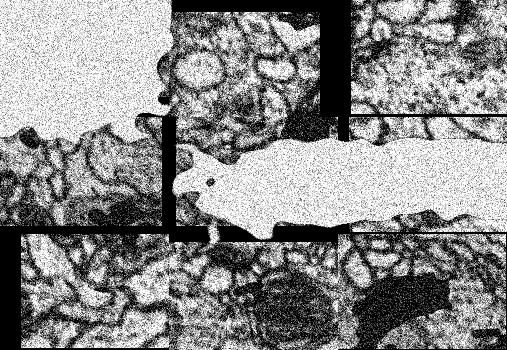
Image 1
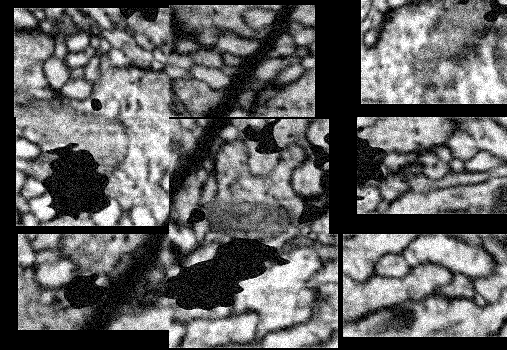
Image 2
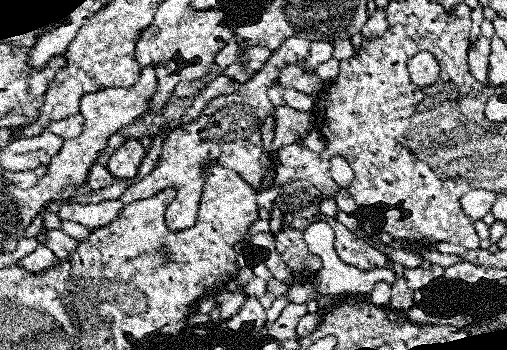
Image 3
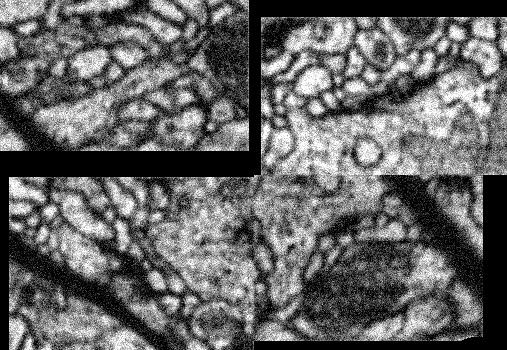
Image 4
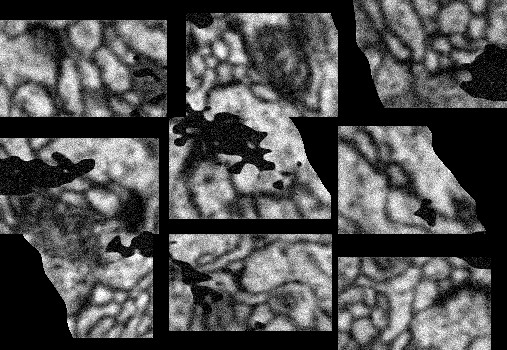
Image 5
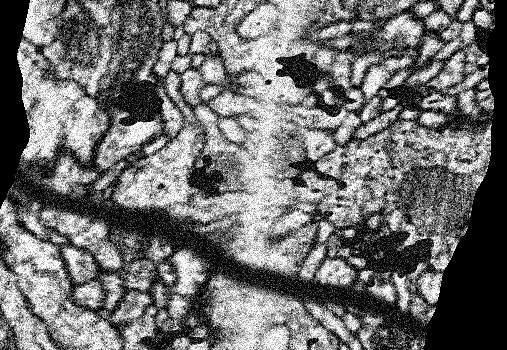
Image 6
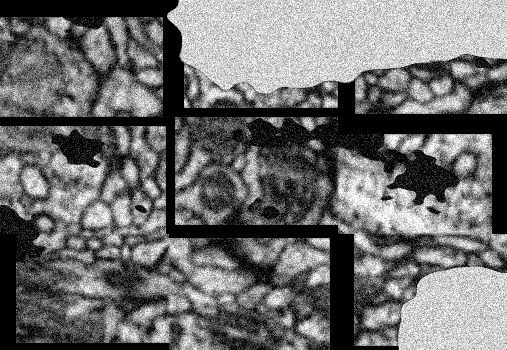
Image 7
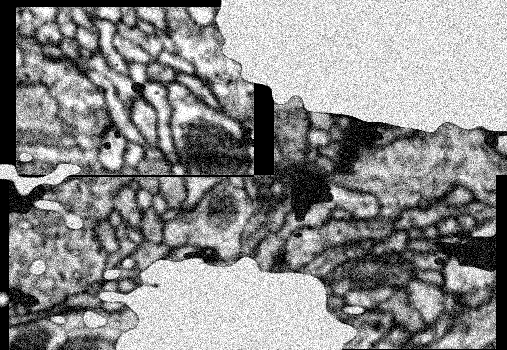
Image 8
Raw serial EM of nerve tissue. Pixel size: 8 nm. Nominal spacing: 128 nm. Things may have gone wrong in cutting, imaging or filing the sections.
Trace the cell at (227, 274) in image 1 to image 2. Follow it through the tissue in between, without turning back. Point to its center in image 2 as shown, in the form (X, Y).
(61, 273)

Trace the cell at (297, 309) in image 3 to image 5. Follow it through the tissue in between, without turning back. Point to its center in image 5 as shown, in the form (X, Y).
(442, 45)

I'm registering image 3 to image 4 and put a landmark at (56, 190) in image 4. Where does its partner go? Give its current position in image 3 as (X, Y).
(496, 272)

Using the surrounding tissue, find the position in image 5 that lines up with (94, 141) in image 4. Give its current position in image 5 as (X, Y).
(356, 150)

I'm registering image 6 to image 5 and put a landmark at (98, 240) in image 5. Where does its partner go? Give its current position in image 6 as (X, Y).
(408, 180)

